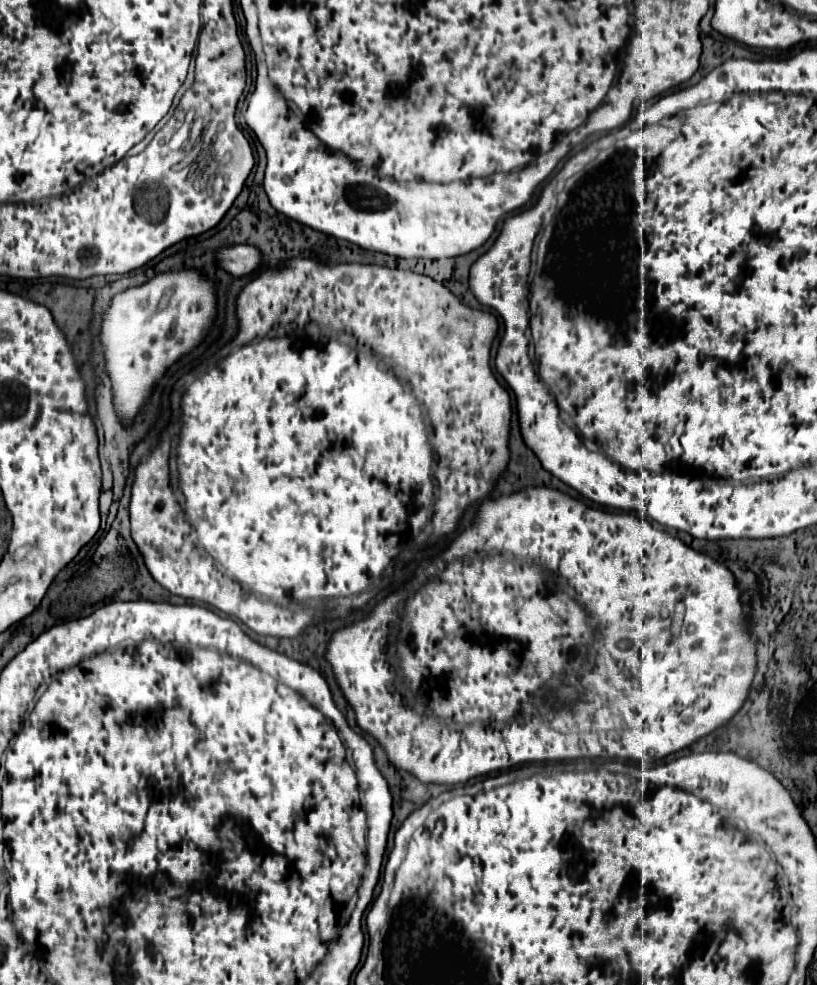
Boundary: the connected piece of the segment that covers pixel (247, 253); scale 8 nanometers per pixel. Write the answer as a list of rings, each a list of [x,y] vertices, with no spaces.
[[[232,246],[218,252],[218,264],[232,276],[248,276],[262,264],[262,252],[254,246]]]

